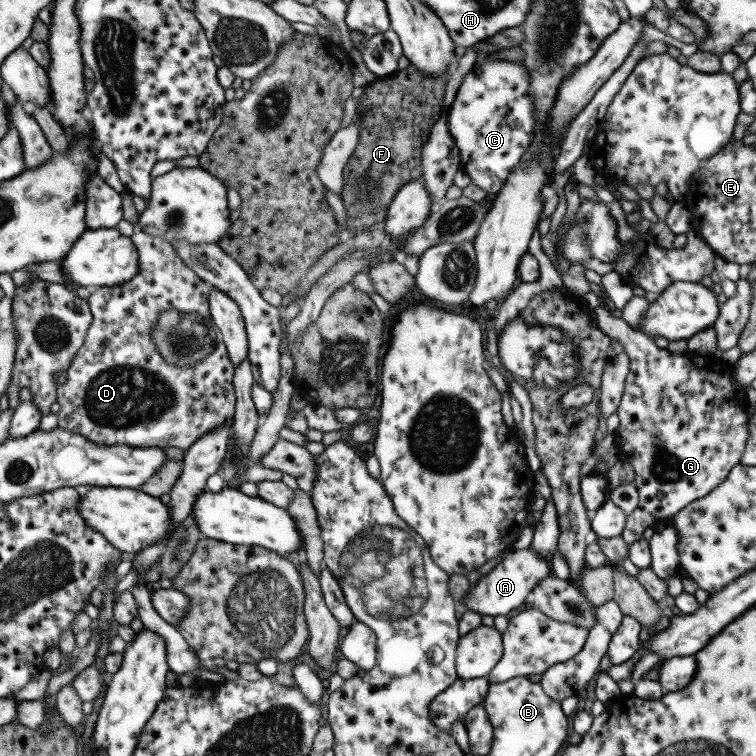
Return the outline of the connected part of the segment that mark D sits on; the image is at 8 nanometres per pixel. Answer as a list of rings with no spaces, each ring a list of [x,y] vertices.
[[[139,229],[134,231],[130,237],[132,244],[138,250],[138,275],[128,283],[121,284],[120,286],[108,287],[102,286],[92,289],[90,297],[87,302],[89,303],[89,310],[93,316],[93,321],[89,326],[84,344],[79,348],[79,351],[74,355],[70,367],[66,372],[66,382],[57,387],[57,402],[60,405],[60,411],[57,413],[58,426],[70,432],[76,432],[82,436],[86,436],[90,442],[95,442],[100,446],[114,446],[115,444],[126,444],[132,447],[150,448],[158,447],[164,448],[182,448],[188,450],[201,436],[209,434],[211,430],[215,430],[219,426],[229,422],[233,423],[233,416],[235,413],[235,388],[233,387],[234,380],[234,364],[230,360],[227,348],[222,339],[216,335],[216,343],[212,352],[205,356],[203,360],[194,362],[190,367],[172,367],[166,364],[166,361],[160,356],[155,344],[153,343],[151,332],[157,323],[158,317],[166,310],[178,310],[184,314],[198,314],[205,318],[205,322],[210,319],[210,307],[208,307],[208,298],[212,292],[212,285],[201,280],[176,254],[175,248],[170,243],[164,241],[162,237],[148,235],[141,232]]]

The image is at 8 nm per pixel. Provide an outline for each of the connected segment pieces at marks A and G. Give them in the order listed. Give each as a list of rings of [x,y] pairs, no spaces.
[[[532,547],[512,550],[489,574],[482,576],[478,583],[470,588],[463,604],[481,616],[506,616],[510,610],[522,607],[526,596],[531,595],[541,580],[552,576],[551,569],[555,565],[548,564]]]
[[[604,304],[594,309],[599,329],[623,344],[630,361],[617,413],[619,416],[617,457],[629,462],[635,472],[634,483],[639,492],[637,509],[627,516],[621,537],[631,545],[642,539],[646,528],[654,528],[660,520],[680,513],[692,501],[712,492],[724,482],[728,473],[741,463],[749,437],[749,414],[744,400],[744,390],[732,380],[732,367],[721,362],[714,354],[698,352],[671,352],[659,348],[653,338],[642,331],[634,330],[622,318],[616,318]]]

